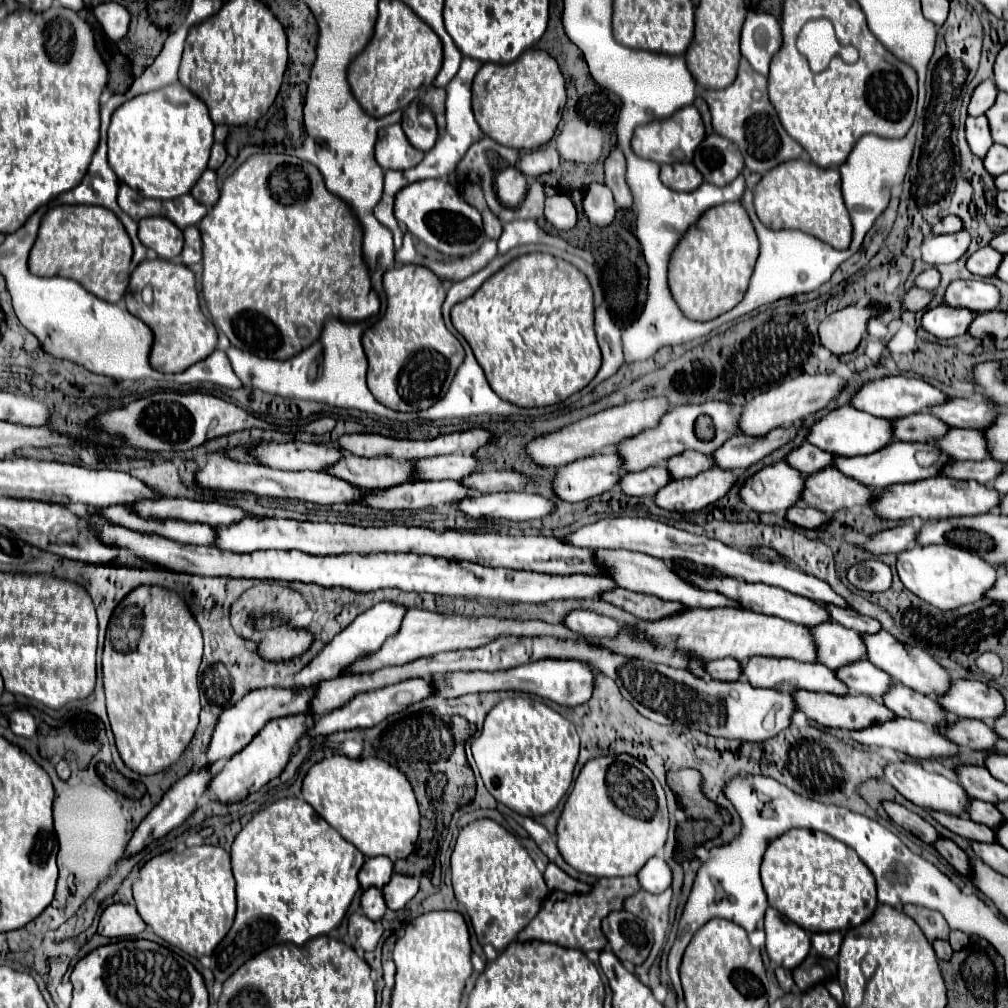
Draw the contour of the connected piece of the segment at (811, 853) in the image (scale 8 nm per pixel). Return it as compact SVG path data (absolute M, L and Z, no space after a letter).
M793 828L771 840L761 862L761 882L769 906L807 932L859 926L877 906L875 878L855 850L825 832Z

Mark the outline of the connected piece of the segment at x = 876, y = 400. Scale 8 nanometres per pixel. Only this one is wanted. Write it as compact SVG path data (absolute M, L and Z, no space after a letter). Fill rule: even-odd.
M883 376L875 378L871 382L865 382L857 388L857 392L851 398L851 406L857 410L863 410L871 416L881 416L881 418L899 418L915 412L925 412L927 406L941 404L945 402L947 396L933 388L931 384L919 380L919 378L907 378L907 376Z

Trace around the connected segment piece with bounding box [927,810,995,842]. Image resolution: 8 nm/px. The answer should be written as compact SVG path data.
M927 810L931 814L931 818L935 818L941 826L949 828L951 832L963 836L963 838L971 838L971 840L979 840L979 842L993 842L995 834L989 826L981 826L969 818L963 816L955 816L955 814L945 814L939 810Z

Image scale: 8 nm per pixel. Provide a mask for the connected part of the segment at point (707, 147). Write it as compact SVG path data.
M719 134L707 136L695 150L693 166L703 174L705 182L715 186L729 184L743 170L743 158L737 146Z

